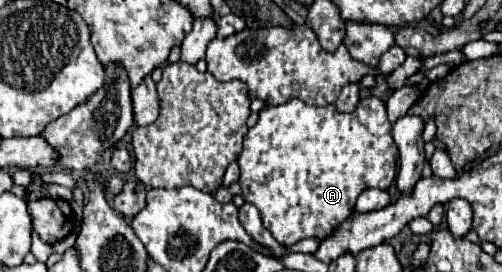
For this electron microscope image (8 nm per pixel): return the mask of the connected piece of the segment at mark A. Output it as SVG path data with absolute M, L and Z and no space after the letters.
M375 95L371 97L365 97L359 101L357 109L351 111L351 113L341 113L337 111L335 105L325 105L325 107L317 107L317 105L307 105L303 103L301 99L291 99L289 103L285 105L279 105L279 107L267 107L259 113L259 121L255 127L249 129L247 137L245 137L245 143L243 143L243 151L241 151L241 157L237 159L239 161L239 169L241 169L241 175L239 175L239 185L243 189L243 199L253 203L261 217L263 217L263 225L271 231L271 235L285 247L291 247L295 245L297 241L301 239L307 239L307 237L329 237L333 231L339 229L339 225L355 211L355 201L357 197L363 193L363 187L377 187L377 189L387 189L393 179L396 178L397 173L397 147L393 145L393 137L391 137L391 121L387 119L387 111L385 111L385 103L381 99L377 99Z

